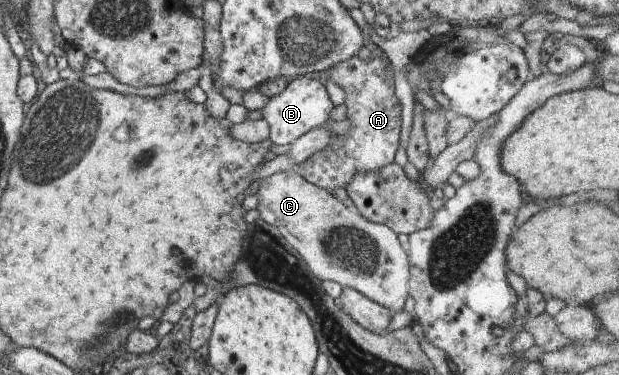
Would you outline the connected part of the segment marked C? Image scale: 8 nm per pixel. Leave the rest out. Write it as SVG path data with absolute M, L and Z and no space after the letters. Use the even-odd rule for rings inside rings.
M297 169L268 176L257 191L259 217L281 233L296 251L327 255L337 271L351 275L357 283L349 287L393 313L405 307L410 296L411 265L398 235L383 224L376 224L349 211L333 194L306 181Z

